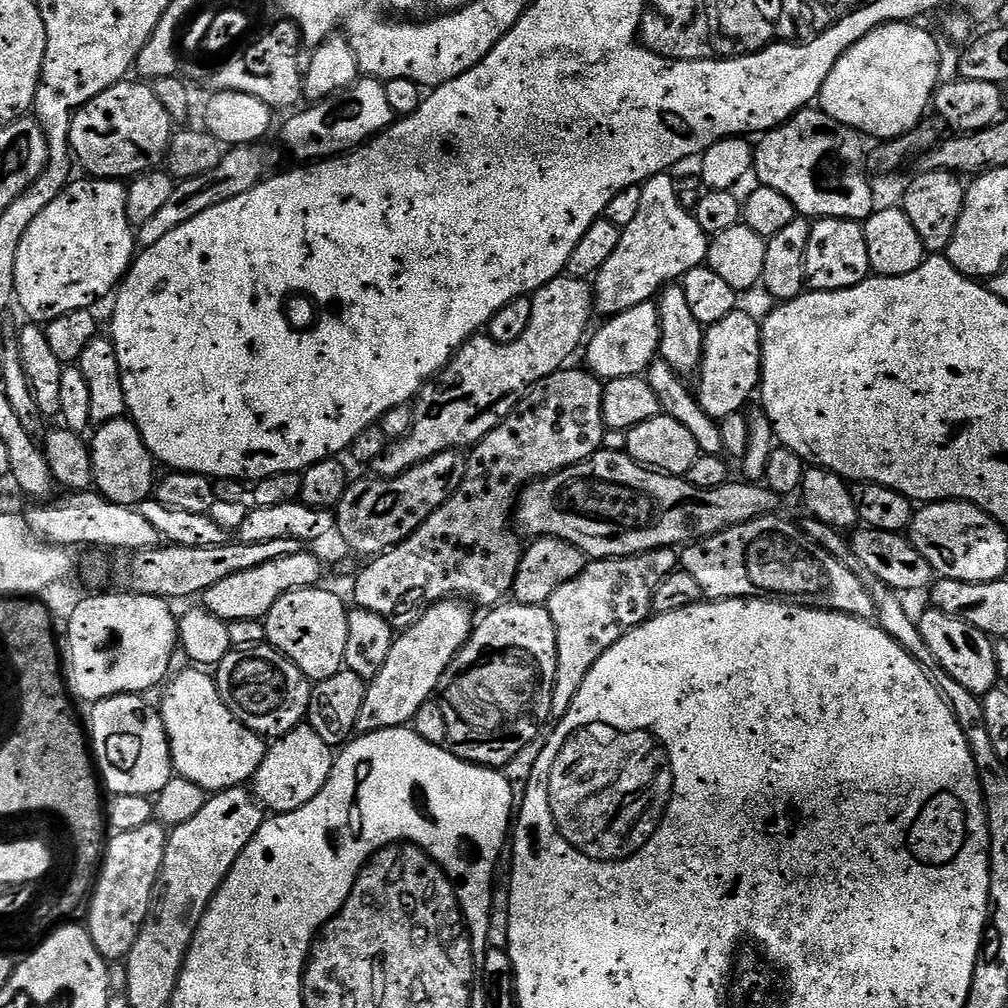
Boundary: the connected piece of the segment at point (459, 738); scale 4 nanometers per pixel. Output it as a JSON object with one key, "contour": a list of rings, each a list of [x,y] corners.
{"contour":[[[504,602],[493,607],[484,621],[477,623],[462,650],[442,674],[438,702],[446,718],[448,751],[458,758],[484,768],[503,769],[505,764],[540,735],[540,727],[549,723],[550,698],[556,677],[556,631],[547,607],[539,604]]]}

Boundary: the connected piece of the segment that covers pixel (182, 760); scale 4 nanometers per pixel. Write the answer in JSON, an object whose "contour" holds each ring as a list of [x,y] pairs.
{"contour":[[[189,670],[175,677],[172,685],[167,685],[164,705],[159,705],[158,711],[164,719],[175,775],[215,794],[251,781],[264,757],[266,740],[234,718],[226,702],[222,702],[215,679],[204,672],[207,671]]]}

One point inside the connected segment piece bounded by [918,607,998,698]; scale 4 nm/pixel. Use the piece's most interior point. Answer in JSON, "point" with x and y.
{"point":[967,654]}

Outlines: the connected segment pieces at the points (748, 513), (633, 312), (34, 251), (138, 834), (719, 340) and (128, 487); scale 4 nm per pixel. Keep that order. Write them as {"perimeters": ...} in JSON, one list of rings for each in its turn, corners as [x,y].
{"perimeters":[[[[601,450],[595,452],[589,460],[529,484],[518,497],[514,520],[518,528],[520,523],[519,531],[529,532],[529,537],[553,536],[570,542],[592,560],[611,560],[613,556],[637,556],[640,552],[649,552],[655,548],[688,546],[697,540],[725,532],[727,528],[779,513],[781,497],[767,486],[757,484],[729,482],[721,488],[702,490],[686,478],[669,476],[637,464],[627,451]]],[[[655,303],[639,304],[625,312],[617,312],[596,333],[591,333],[588,344],[587,371],[602,382],[614,378],[644,376],[660,350],[660,309]]],[[[115,178],[83,179],[73,179],[34,218],[18,246],[14,300],[29,321],[41,326],[62,314],[91,309],[103,296],[111,297],[138,252],[137,237],[126,214],[127,187]]],[[[153,822],[138,826],[138,830],[117,832],[107,841],[98,879],[86,908],[88,933],[105,962],[127,958],[142,930],[152,891],[162,870],[168,833],[169,829],[164,824]]],[[[737,310],[730,313],[726,318],[722,318],[718,321],[717,324],[711,325],[705,331],[704,334],[704,357],[702,358],[702,362],[700,363],[700,370],[698,373],[698,381],[700,380],[700,385],[695,385],[694,395],[696,400],[702,406],[702,410],[706,410],[706,414],[710,414],[710,418],[714,418],[717,422],[725,420],[730,414],[734,414],[735,412],[741,411],[745,406],[744,403],[747,402],[748,399],[755,397],[757,395],[758,389],[760,387],[760,367],[762,366],[762,324],[759,319],[755,320],[754,317],[751,316],[748,312],[743,312],[743,310]]],[[[123,416],[111,420],[99,425],[95,431],[90,436],[95,491],[110,502],[136,508],[153,495],[158,483],[158,464],[152,451],[148,449],[138,426],[130,418]]]]}

